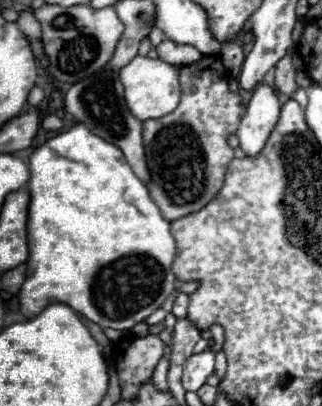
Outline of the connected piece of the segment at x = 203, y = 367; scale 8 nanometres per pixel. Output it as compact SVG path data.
M206 350L206 352L200 352L200 354L192 354L184 362L182 386L186 390L198 390L212 372L214 372L214 352L212 350Z

